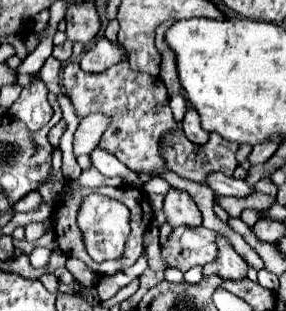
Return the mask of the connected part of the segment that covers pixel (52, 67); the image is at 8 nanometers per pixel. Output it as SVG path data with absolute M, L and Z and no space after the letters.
M53 56L47 58L47 62L41 68L41 80L45 82L45 86L53 94L59 94L61 92L61 86L59 86L59 68L61 68L61 64Z

